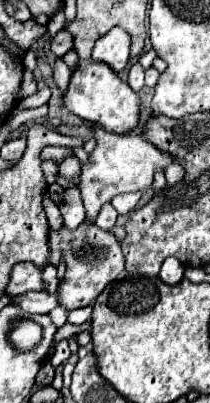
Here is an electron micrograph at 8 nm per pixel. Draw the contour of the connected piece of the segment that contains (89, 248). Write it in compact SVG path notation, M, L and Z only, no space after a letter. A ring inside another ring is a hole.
M82 224L76 232L70 232L66 228L62 228L60 232L50 230L50 248L52 248L52 256L48 260L50 264L58 266L58 260L62 256L66 260L66 274L58 290L58 304L64 306L66 310L76 310L92 304L98 298L98 294L106 288L106 284L110 284L124 272L124 256L118 238L112 232L100 230L98 226ZM74 246L78 246L76 258Z

